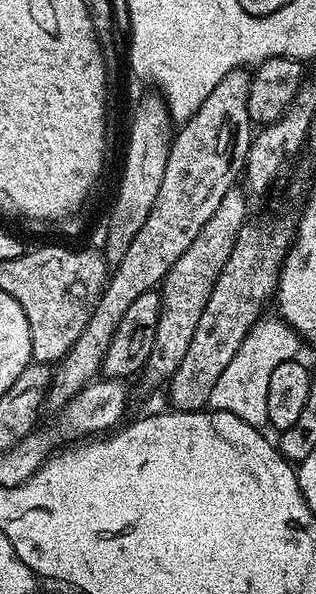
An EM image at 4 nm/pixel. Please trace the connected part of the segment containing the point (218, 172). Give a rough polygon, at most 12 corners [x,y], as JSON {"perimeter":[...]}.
{"perimeter":[[230,71],[175,130],[161,189],[46,398],[100,373],[126,307],[186,255],[254,136]]}

